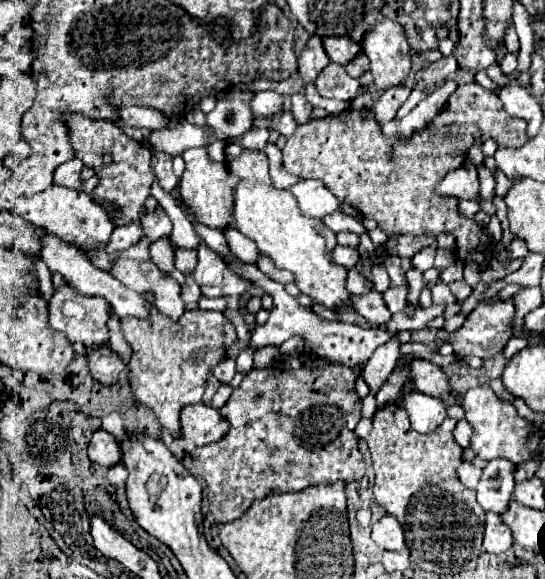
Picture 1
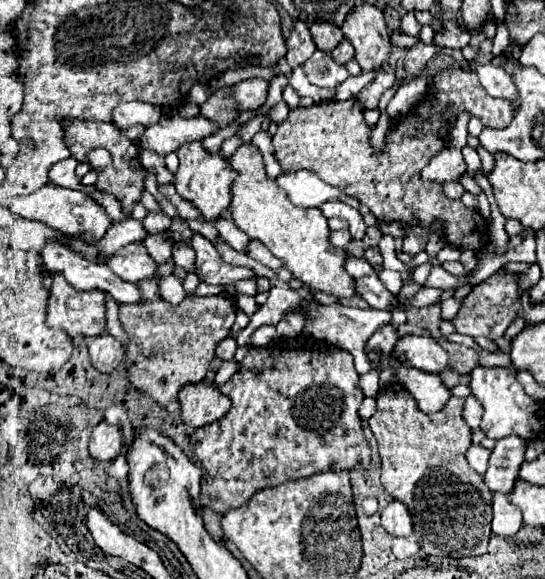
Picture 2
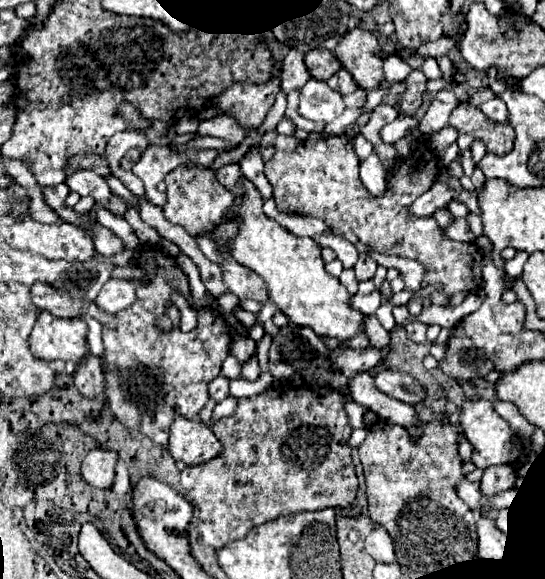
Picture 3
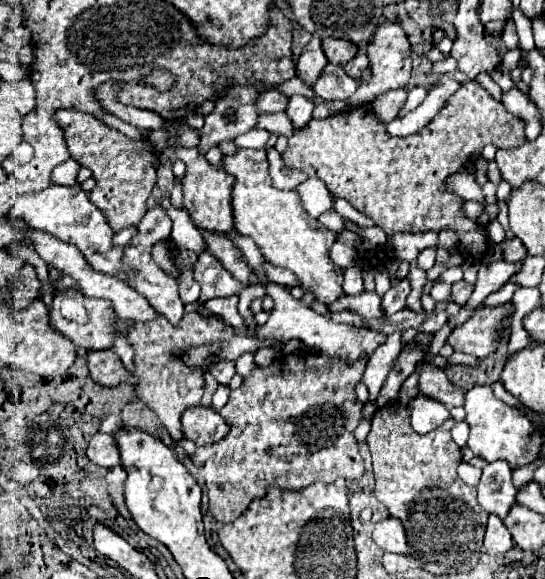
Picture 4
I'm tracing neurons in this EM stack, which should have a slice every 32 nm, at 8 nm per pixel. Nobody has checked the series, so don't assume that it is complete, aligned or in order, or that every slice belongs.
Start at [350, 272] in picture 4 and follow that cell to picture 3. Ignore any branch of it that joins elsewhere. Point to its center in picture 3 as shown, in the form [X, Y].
[368, 305]

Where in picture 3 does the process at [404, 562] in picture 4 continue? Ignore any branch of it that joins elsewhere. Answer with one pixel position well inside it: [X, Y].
[386, 574]

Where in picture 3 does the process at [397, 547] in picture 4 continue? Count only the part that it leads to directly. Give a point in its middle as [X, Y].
[378, 544]

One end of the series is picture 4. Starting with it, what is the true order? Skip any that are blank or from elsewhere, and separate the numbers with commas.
4, 1, 2, 3

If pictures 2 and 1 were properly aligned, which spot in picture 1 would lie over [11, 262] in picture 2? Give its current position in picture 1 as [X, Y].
[12, 263]

